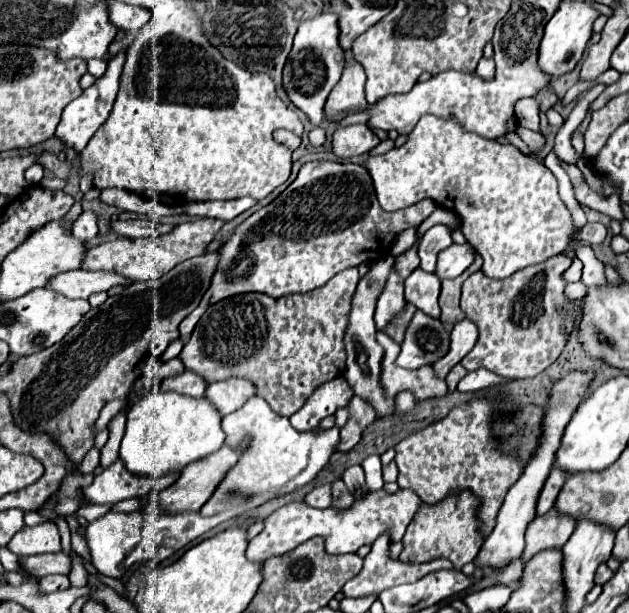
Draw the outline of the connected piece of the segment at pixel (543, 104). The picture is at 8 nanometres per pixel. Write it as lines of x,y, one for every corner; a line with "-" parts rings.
550,84
550,86
544,86
544,90
540,90
540,94
536,94
536,96
534,96
534,100
538,102
540,112
546,112
548,108
552,108
552,106
558,102
556,92
552,90
552,84

